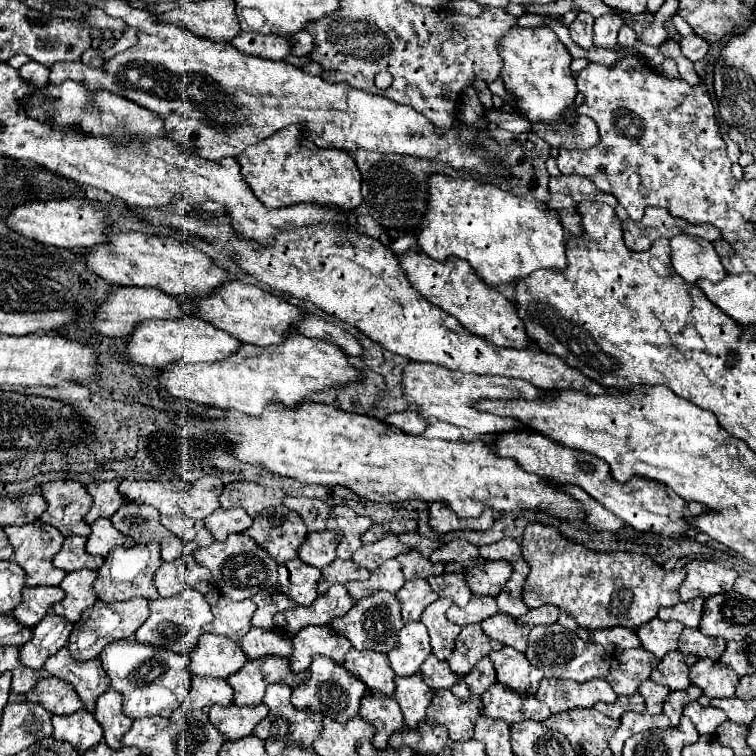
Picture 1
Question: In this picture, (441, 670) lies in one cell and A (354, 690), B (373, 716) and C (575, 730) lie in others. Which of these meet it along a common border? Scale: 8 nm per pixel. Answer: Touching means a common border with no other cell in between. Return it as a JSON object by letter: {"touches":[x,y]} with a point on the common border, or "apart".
{"A":"apart","B":"apart","C":"apart"}

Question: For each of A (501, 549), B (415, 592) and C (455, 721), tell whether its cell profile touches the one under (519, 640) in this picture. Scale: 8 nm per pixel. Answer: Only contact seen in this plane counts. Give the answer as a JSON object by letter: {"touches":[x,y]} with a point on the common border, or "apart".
{"A":"apart","B":"apart","C":"apart"}

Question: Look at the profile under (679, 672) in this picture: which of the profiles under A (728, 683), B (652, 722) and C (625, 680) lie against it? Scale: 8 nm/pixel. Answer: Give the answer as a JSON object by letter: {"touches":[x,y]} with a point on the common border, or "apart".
{"A":{"touches":[689,671]},"B":"apart","C":{"touches":[655,668]}}

